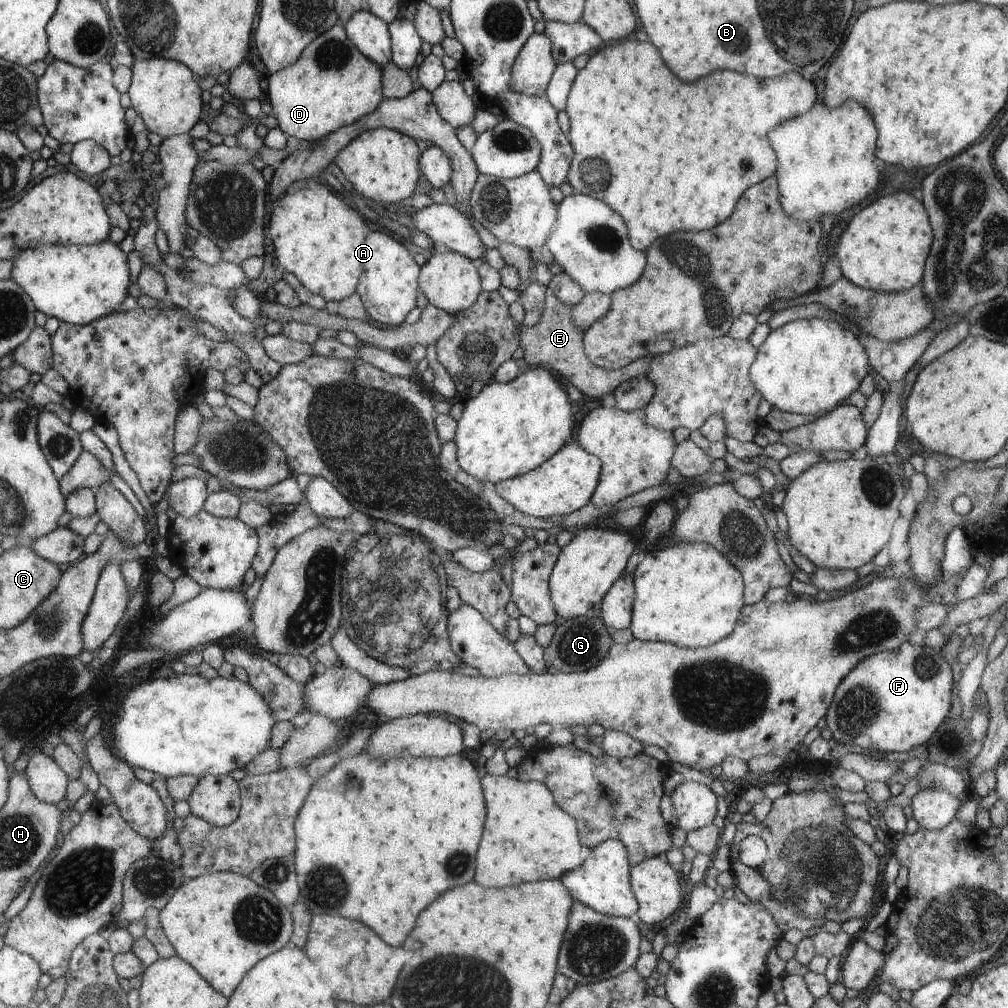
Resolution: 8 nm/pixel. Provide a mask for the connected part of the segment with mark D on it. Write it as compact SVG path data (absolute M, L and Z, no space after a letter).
M335 24L314 39L301 54L301 58L289 67L272 73L268 78L268 98L276 114L279 128L289 136L298 140L318 140L340 127L351 125L361 116L374 112L382 100L382 69L378 63L370 60L349 39L344 25Z

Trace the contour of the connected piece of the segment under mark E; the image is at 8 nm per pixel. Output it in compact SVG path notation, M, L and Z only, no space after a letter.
M547 287L543 312L539 321L532 326L521 326L520 344L524 349L524 360L530 367L538 366L562 376L566 383L576 386L590 398L607 399L623 382L646 377L654 355L644 355L625 367L608 370L596 366L585 353L582 330L573 319L572 305L562 302Z

